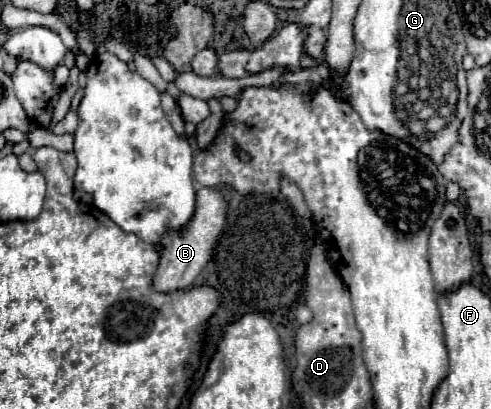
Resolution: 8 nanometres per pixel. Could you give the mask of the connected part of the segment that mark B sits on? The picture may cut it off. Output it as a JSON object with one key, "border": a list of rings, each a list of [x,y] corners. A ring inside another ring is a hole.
{"border":[[[198,189],[196,193],[196,213],[180,233],[166,233],[164,235],[164,251],[160,255],[158,271],[154,273],[152,287],[158,293],[172,293],[186,289],[194,283],[198,273],[204,269],[204,265],[210,261],[212,247],[218,239],[218,233],[222,231],[226,221],[226,201],[222,193],[214,189]]]}

